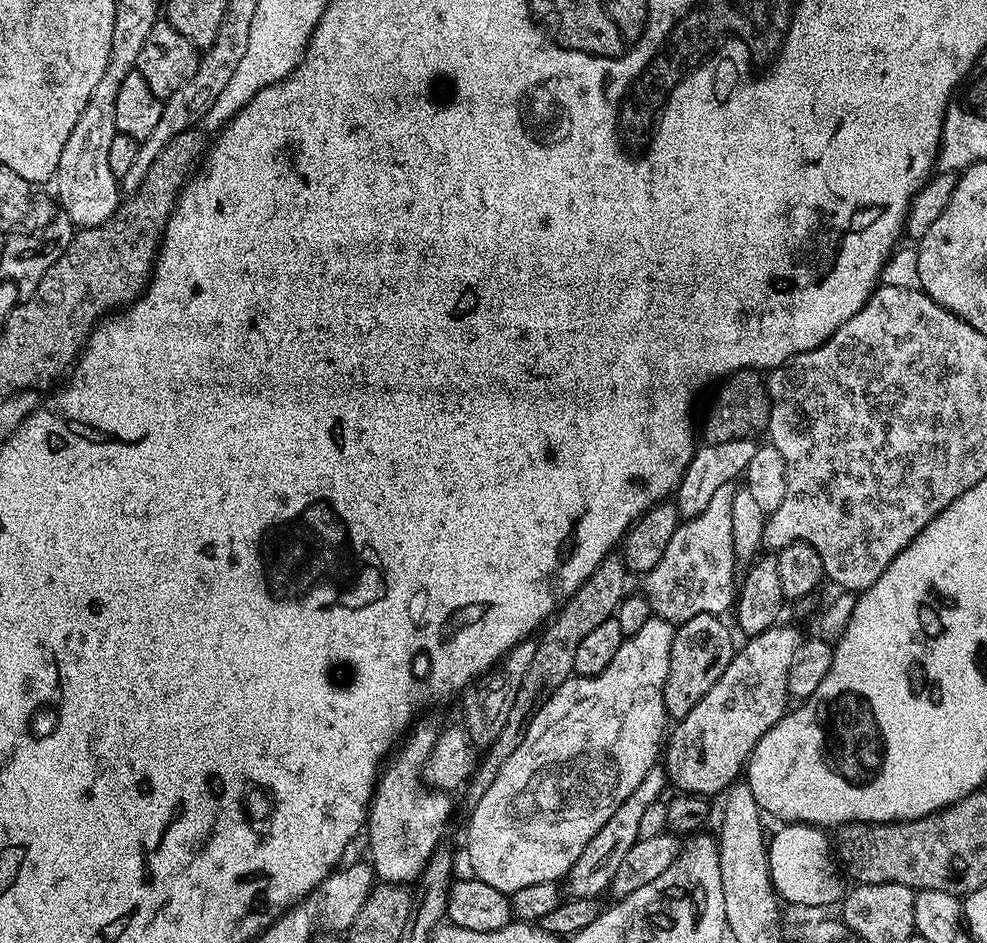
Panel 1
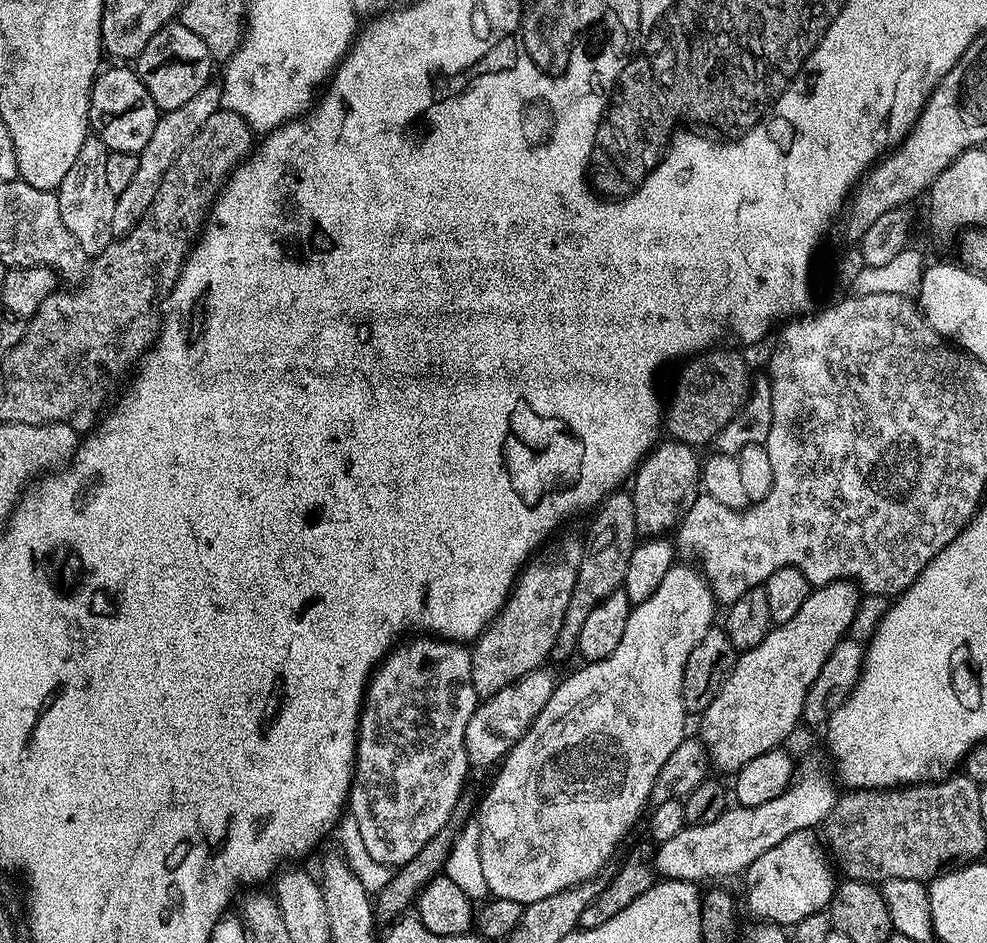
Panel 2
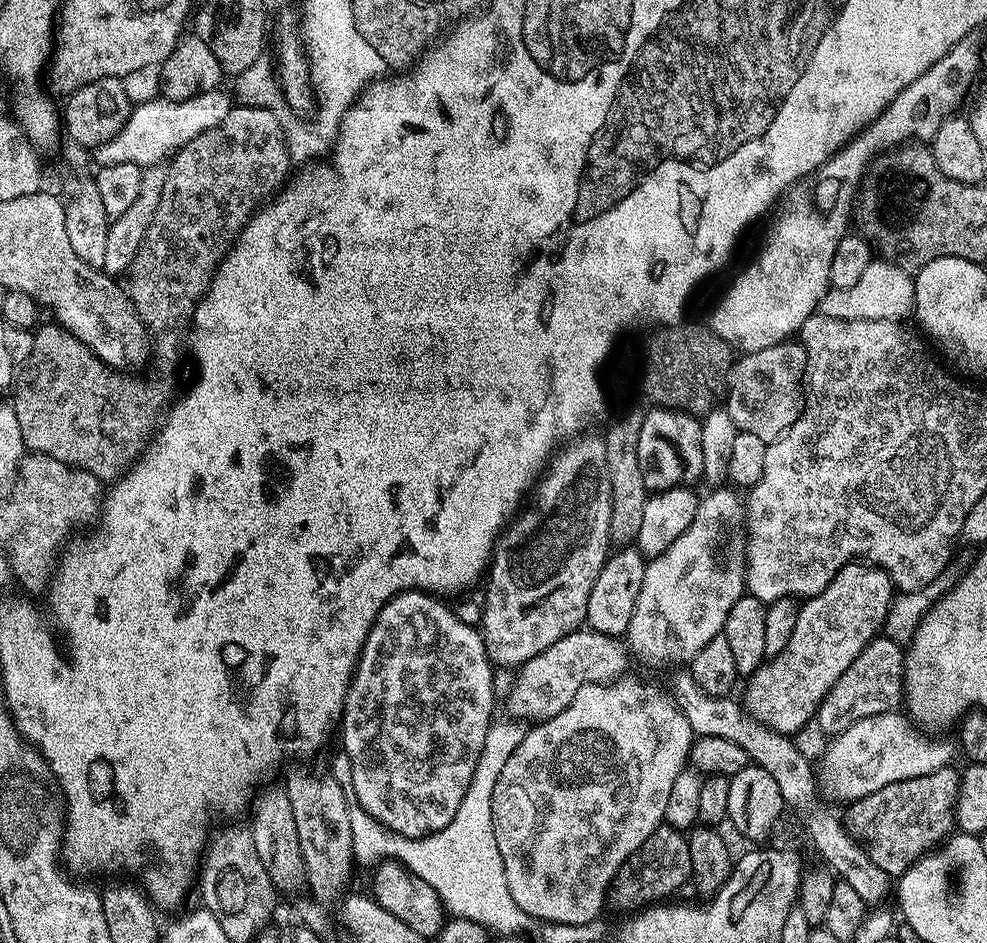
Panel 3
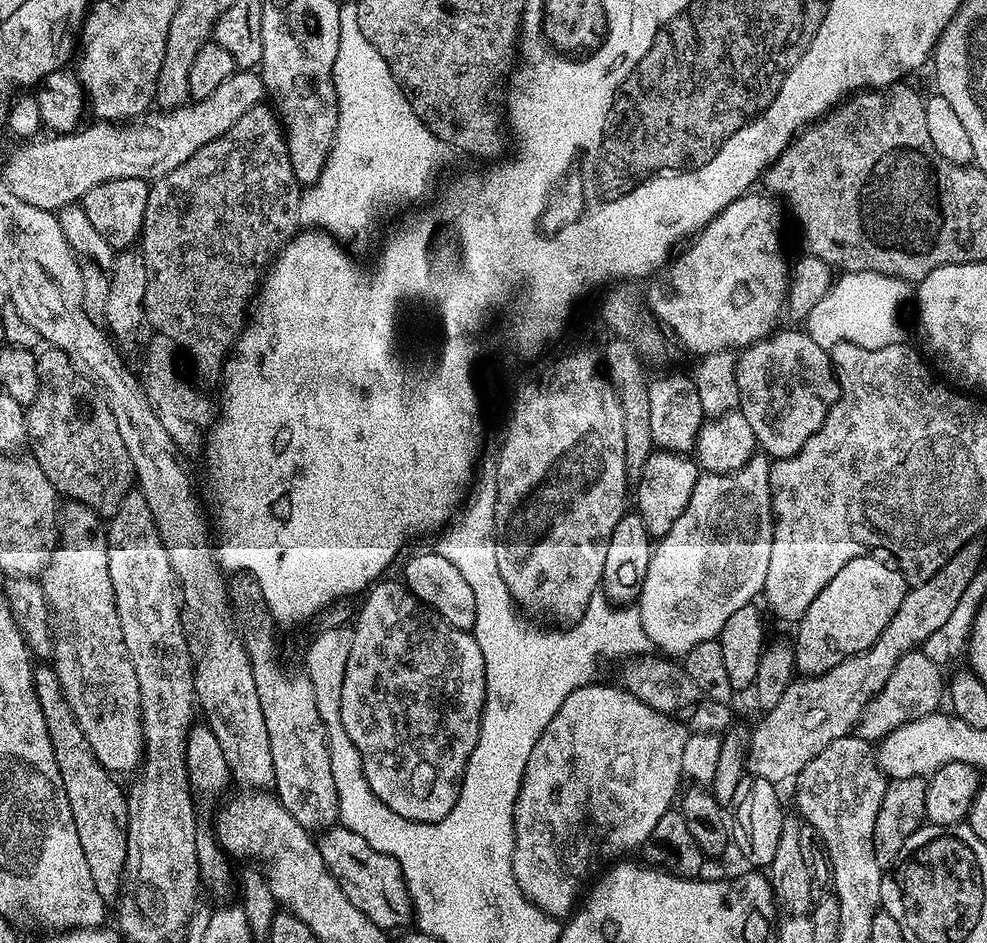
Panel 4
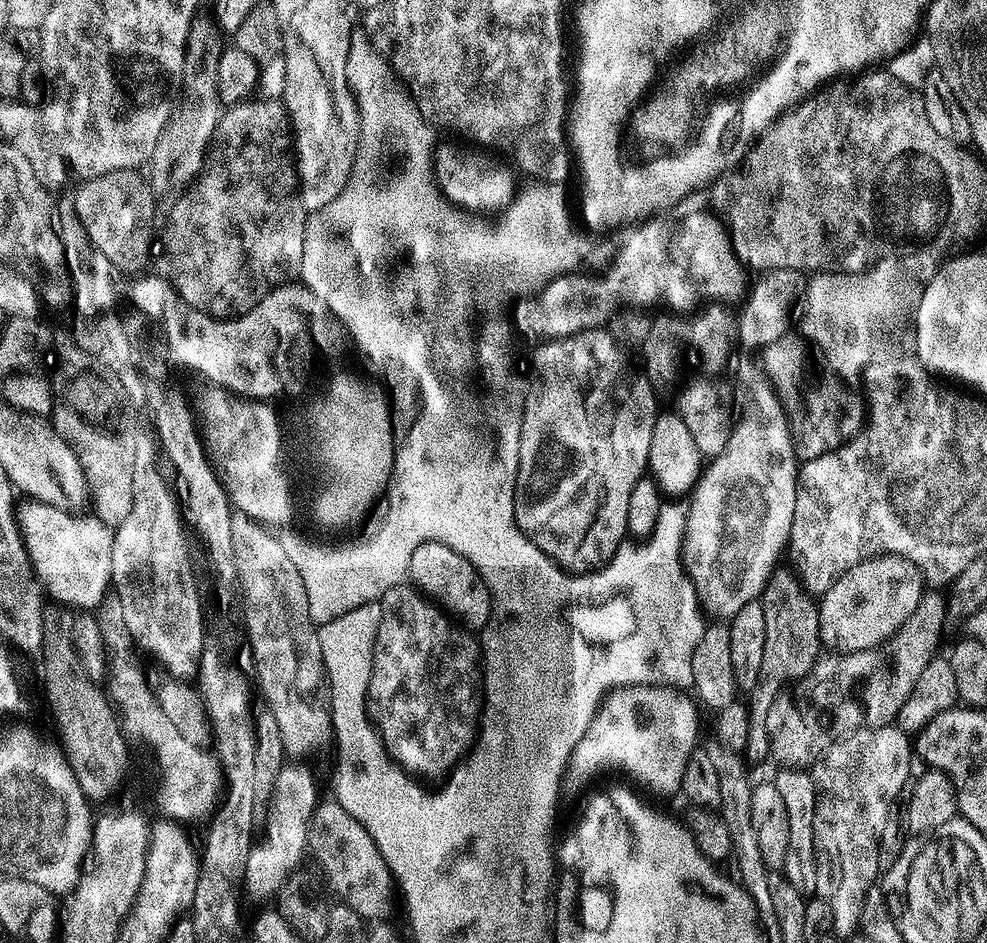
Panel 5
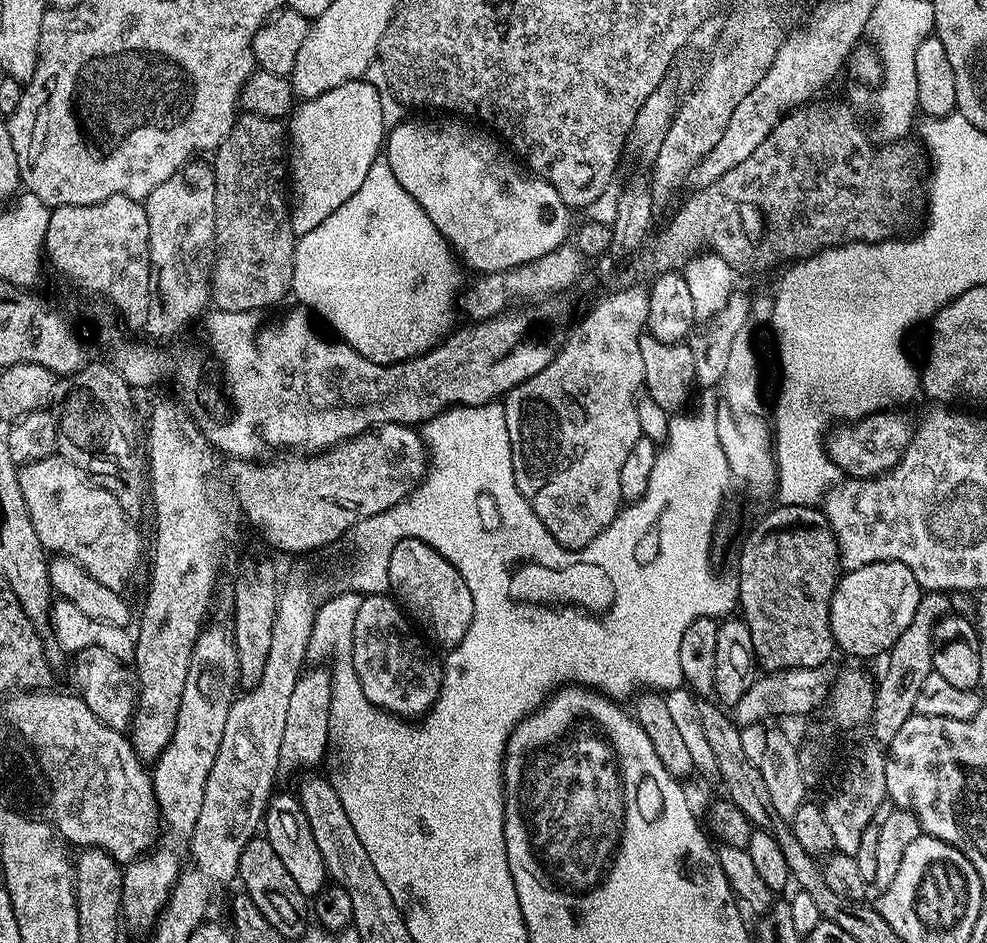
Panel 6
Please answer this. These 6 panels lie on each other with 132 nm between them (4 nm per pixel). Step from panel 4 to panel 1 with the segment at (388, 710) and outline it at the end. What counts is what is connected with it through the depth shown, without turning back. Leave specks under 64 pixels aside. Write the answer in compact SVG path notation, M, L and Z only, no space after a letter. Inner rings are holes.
M420 722L413 723L410 731L403 737L402 743L391 753L390 759L383 765L382 771L377 779L376 788L372 791L372 805L368 808L368 818L366 821L366 836L368 832L368 855L367 859L370 861L371 866L375 872L375 879L386 884L398 884L401 886L408 886L412 883L419 881L420 875L424 873L424 867L427 866L428 860L435 854L436 849L441 847L444 836L444 827L448 824L448 815L452 812L452 799L449 793L439 791L435 788L429 788L424 782L423 770L426 758L430 754L430 750L436 742L438 735L438 728L432 724L420 724Z

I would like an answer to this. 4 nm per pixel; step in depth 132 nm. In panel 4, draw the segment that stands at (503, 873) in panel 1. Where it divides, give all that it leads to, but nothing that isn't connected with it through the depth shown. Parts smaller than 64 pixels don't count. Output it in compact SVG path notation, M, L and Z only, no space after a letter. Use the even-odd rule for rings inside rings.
M764 454L752 456L742 470L701 475L682 518L653 547L650 570L646 570L646 582L642 582L638 607L642 630L646 630L653 649L661 648L661 653L672 658L687 656L698 642L717 639L730 614L763 593L774 527L772 494L772 464ZM592 682L587 687L575 689L566 698L550 724L546 726L545 732L540 735L538 742L534 742L534 750L530 750L530 762L526 762L524 785L520 788L520 794L516 799L514 858L512 859L514 876L518 878L520 889L526 894L528 900L537 904L549 916L557 918L567 917L577 907L578 901L589 883L588 875L591 874L592 867L599 862L600 856L623 857L620 856L623 852L628 852L631 848L639 849L652 838L651 831L654 830L654 826L657 826L659 818L673 807L682 788L680 774L682 750L686 746L688 737L685 725L678 720L673 720L671 716L663 716L660 712L654 711L653 708L646 706L638 698L634 698L630 693L624 691L623 687L607 688L606 685L598 683Z

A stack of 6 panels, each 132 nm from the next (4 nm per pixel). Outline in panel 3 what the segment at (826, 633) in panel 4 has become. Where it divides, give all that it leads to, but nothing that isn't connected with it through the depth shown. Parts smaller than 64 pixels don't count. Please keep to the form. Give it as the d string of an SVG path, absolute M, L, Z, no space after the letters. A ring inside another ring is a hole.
M867 562L845 564L841 572L817 596L809 596L799 605L794 632L786 648L776 656L765 659L760 668L747 677L748 685L742 695L745 710L770 730L780 732L783 736L795 737L796 732L813 723L830 686L834 686L834 682L846 674L846 666L850 666L850 662L862 654L864 647L876 639L893 599L892 580L881 568Z

